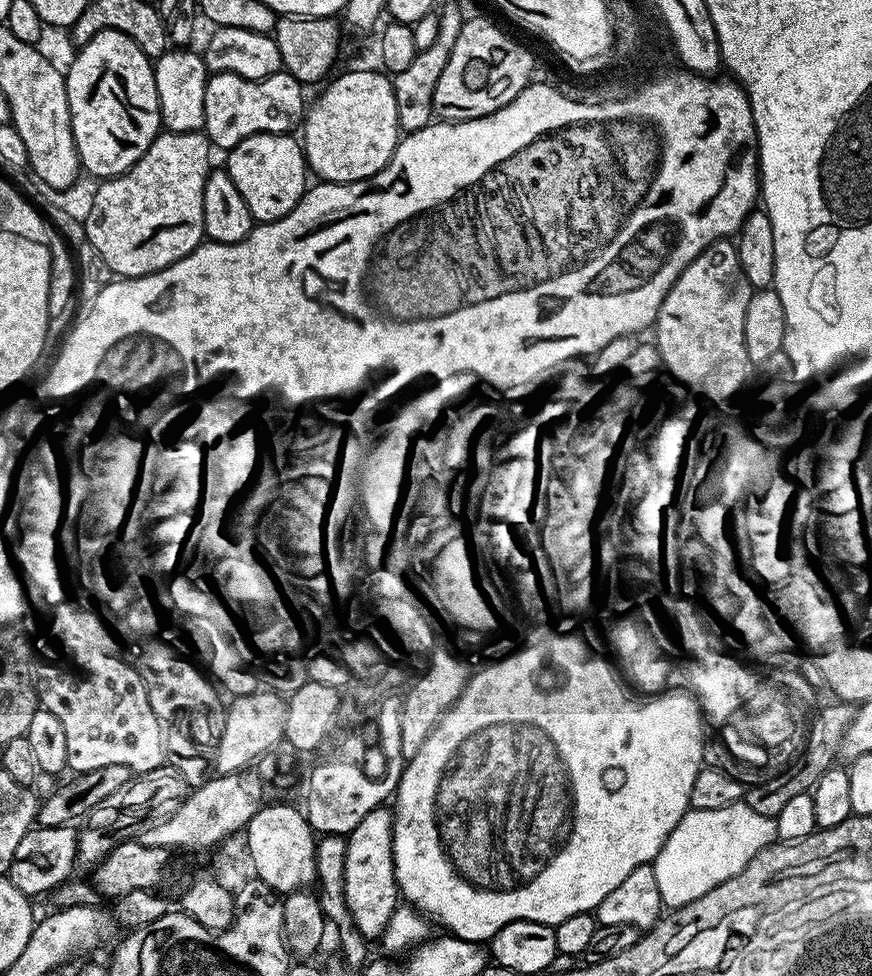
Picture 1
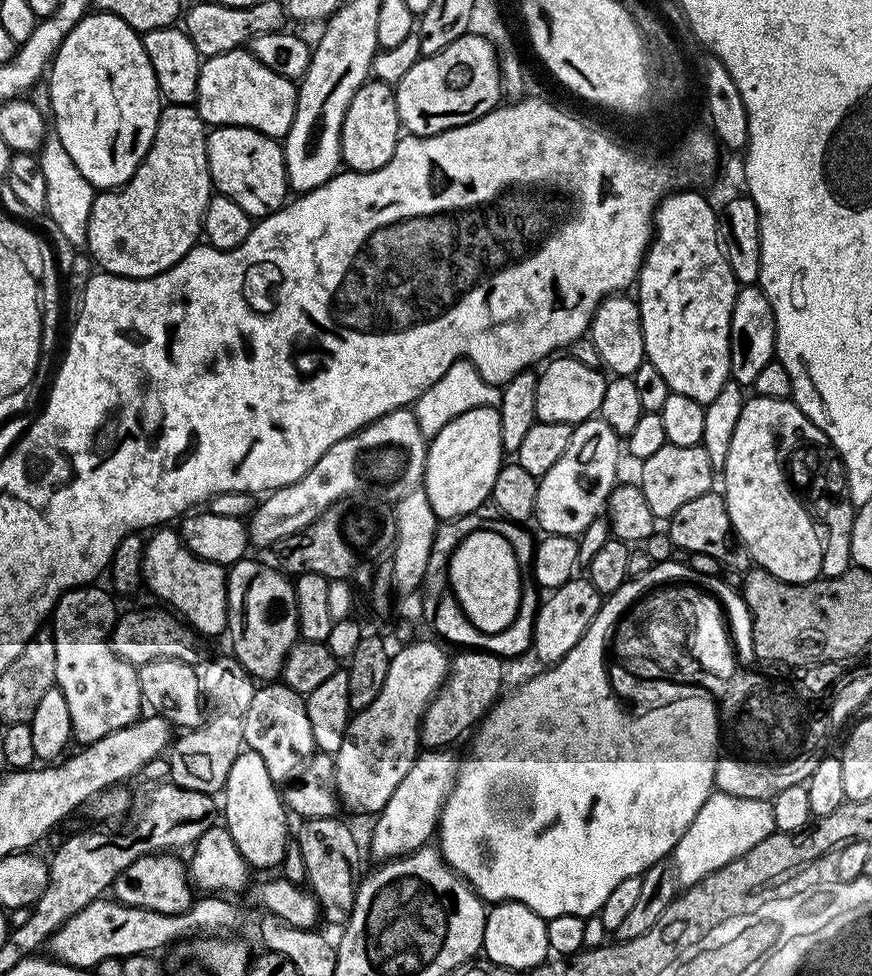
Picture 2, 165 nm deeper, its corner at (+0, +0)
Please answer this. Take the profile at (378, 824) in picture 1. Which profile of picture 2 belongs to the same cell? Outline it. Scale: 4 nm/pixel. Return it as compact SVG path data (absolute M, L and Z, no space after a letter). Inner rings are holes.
M424 750L417 755L410 770L406 770L406 778L398 782L398 787L394 789L394 794L390 794L390 802L382 806L382 810L375 817L376 825L372 828L372 837L368 840L368 848L372 851L373 861L383 862L385 860L397 860L400 856L409 856L419 848L425 847L428 840L433 839L437 831L440 820L440 811L444 809L444 799L450 794L450 790L456 781L456 769L458 767L457 757L452 757L453 753L448 750Z

